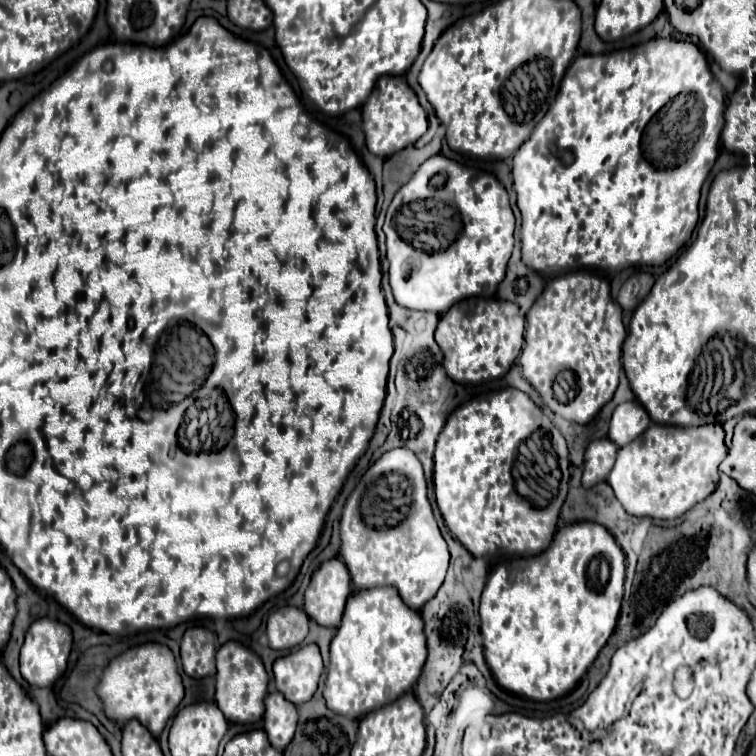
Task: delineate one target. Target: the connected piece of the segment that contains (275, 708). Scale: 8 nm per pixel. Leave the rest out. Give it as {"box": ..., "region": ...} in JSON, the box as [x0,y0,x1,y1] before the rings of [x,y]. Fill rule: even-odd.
{"box":[264,691,298,751],"region":[[[278,691],[268,693],[264,703],[266,703],[264,731],[268,733],[270,745],[274,745],[274,749],[278,751],[284,751],[284,747],[292,741],[296,731],[298,723],[296,705],[286,701],[286,697],[282,697],[282,693]]]}

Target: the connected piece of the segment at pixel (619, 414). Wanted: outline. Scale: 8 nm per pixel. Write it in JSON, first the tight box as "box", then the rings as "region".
{"box":[608,401,650,447],"region":[[[638,401],[620,403],[610,419],[610,433],[608,437],[618,445],[624,447],[626,443],[634,441],[644,429],[650,425],[650,415]]]}

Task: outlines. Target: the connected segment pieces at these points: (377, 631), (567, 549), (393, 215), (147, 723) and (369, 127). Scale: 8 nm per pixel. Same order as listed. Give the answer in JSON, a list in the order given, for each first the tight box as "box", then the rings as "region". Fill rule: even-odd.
[{"box":[324,587,426,717],"region":[[[374,587],[354,591],[350,595],[350,601],[346,603],[338,633],[330,643],[330,667],[324,687],[326,705],[340,715],[362,717],[404,695],[416,683],[424,661],[426,661],[426,637],[420,613],[410,609],[398,597],[398,591],[394,587]]]},{"box":[480,521,624,701],"region":[[[578,521],[560,527],[550,549],[540,555],[500,563],[490,573],[480,601],[484,657],[496,683],[528,699],[534,697],[534,701],[550,701],[572,691],[616,627],[624,595],[624,575],[624,551],[604,525],[592,521]]]},{"box":[384,153,514,315],"region":[[[438,153],[396,191],[386,211],[384,233],[396,303],[442,315],[460,299],[496,295],[514,245],[514,213],[496,175],[472,171]]]},{"box":[96,643,184,737],"region":[[[162,643],[136,645],[112,659],[102,673],[96,691],[104,703],[106,715],[112,721],[124,725],[130,719],[138,719],[154,737],[162,733],[166,721],[174,715],[178,703],[184,697],[184,687],[174,655],[168,645]]]},{"box":[362,77,428,157],"region":[[[380,77],[374,93],[362,109],[362,129],[366,135],[366,147],[378,157],[390,157],[404,147],[416,143],[428,129],[424,107],[418,103],[416,93],[410,89],[404,77]]]}]

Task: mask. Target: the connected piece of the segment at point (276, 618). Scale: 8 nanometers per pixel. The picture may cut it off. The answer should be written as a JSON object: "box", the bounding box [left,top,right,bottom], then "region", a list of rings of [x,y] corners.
{"box":[266,607,308,649],"region":[[[282,607],[268,617],[266,633],[272,649],[292,649],[308,635],[308,615],[300,607]]]}

